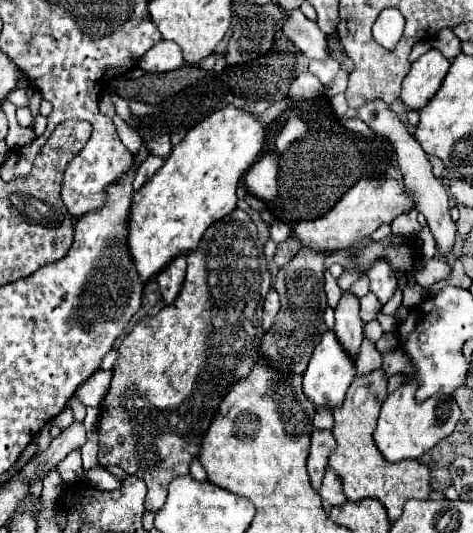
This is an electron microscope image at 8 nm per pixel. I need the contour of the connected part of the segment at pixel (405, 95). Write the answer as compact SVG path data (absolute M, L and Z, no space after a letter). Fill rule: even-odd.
M430 48L422 54L402 80L400 100L408 110L420 110L426 102L440 90L444 76L448 74L450 62L440 54L440 50Z

